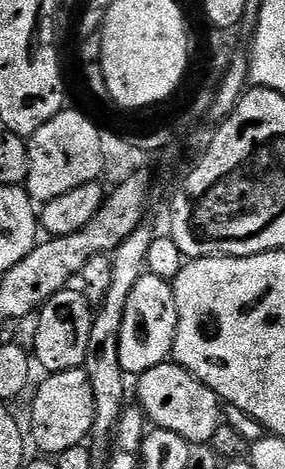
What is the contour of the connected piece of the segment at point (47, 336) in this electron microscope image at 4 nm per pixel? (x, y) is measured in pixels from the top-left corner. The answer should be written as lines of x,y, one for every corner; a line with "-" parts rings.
68,286
62,288
57,294
53,294
44,302
37,313
35,324
35,352
33,348
33,360
36,365
44,368
44,373
64,372
74,368
82,368
85,362
85,354
89,350
89,333
93,331
95,312
93,305
83,296
78,287

